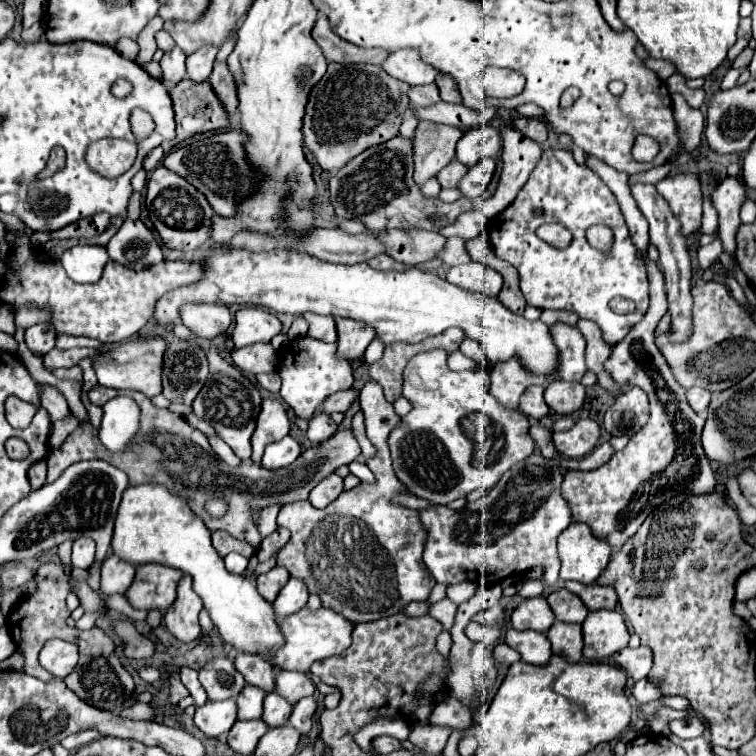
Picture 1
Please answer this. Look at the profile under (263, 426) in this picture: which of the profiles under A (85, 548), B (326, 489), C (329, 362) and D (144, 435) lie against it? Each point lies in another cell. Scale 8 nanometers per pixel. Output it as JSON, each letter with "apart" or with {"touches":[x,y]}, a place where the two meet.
{"A":"apart","B":"apart","C":{"touches":[283,402]},"D":{"touches":[255,462]}}

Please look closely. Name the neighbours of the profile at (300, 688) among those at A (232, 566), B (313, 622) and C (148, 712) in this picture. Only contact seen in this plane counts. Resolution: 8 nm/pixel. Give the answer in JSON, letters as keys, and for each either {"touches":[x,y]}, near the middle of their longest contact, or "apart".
{"A":"apart","B":{"touches":[293,670]},"C":"apart"}

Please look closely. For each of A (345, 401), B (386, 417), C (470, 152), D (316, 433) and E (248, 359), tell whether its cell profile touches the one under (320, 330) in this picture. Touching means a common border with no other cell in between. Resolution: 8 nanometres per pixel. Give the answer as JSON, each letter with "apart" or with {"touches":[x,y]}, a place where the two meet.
{"A":"apart","B":"apart","C":"apart","D":"apart","E":"apart"}

